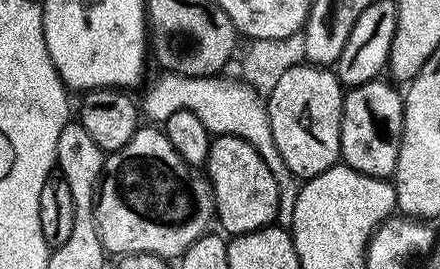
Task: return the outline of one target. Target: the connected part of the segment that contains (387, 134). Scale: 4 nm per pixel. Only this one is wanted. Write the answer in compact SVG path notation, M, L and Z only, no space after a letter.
M382 80L355 85L345 94L340 131L341 160L357 173L390 179L398 169L404 127L404 97L399 90L397 93L393 89L395 86L389 80Z

